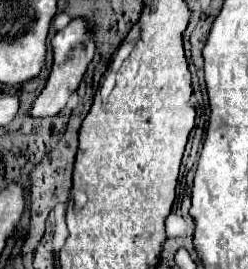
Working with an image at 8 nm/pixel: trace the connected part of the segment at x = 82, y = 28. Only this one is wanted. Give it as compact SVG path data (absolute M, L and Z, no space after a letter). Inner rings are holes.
M73 19L65 29L57 31L55 37L51 39L51 47L53 47L53 65L51 65L51 73L47 79L45 89L39 93L39 97L33 101L29 115L31 117L53 117L57 115L65 105L67 99L71 97L73 91L77 91L89 61L95 55L95 43L93 43L93 35L89 33L89 27L83 19Z

